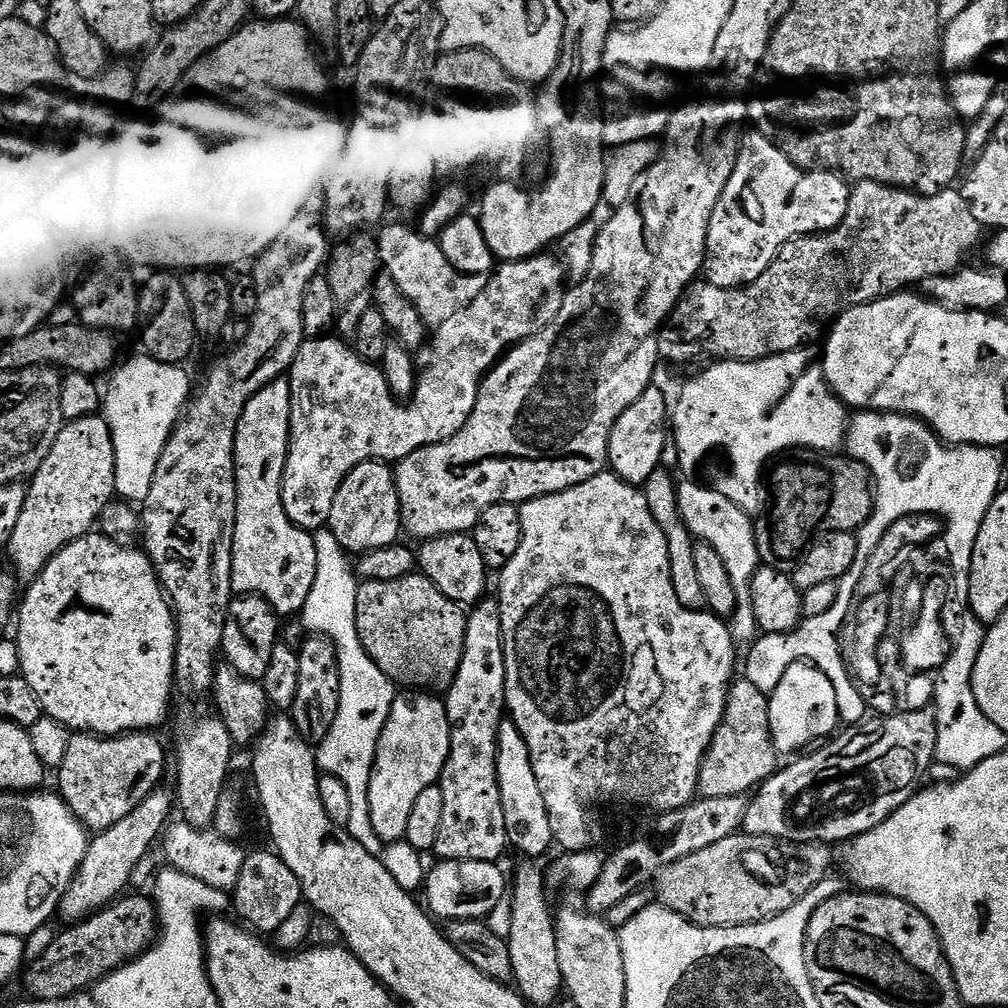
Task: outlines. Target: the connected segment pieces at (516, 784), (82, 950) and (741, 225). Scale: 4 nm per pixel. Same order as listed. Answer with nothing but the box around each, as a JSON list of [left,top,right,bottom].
[[498,719,553,858],[22,896,158,1001],[702,130,850,288]]

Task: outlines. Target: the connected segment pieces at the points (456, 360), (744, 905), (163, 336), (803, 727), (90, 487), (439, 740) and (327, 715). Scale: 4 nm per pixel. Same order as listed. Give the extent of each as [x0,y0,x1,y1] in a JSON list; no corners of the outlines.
[[282,224,566,530],[654,834,832,928],[137,272,198,365],[768,663,841,754],[6,414,116,586],[368,690,449,844],[290,634,340,746]]

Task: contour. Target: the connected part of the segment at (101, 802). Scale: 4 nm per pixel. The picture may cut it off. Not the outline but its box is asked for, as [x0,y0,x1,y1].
[58,731,164,833]

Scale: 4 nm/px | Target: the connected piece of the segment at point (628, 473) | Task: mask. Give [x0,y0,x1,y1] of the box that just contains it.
[608,386,670,486]

